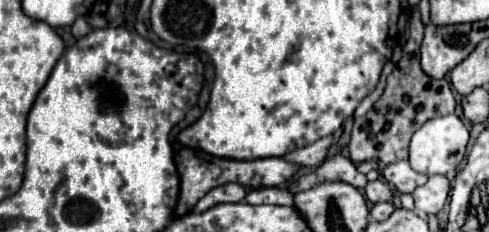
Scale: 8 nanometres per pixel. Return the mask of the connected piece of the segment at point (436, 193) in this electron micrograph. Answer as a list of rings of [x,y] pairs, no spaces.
[[[431,176],[427,184],[413,190],[415,208],[419,214],[437,214],[443,210],[451,192],[451,182],[447,176]]]

